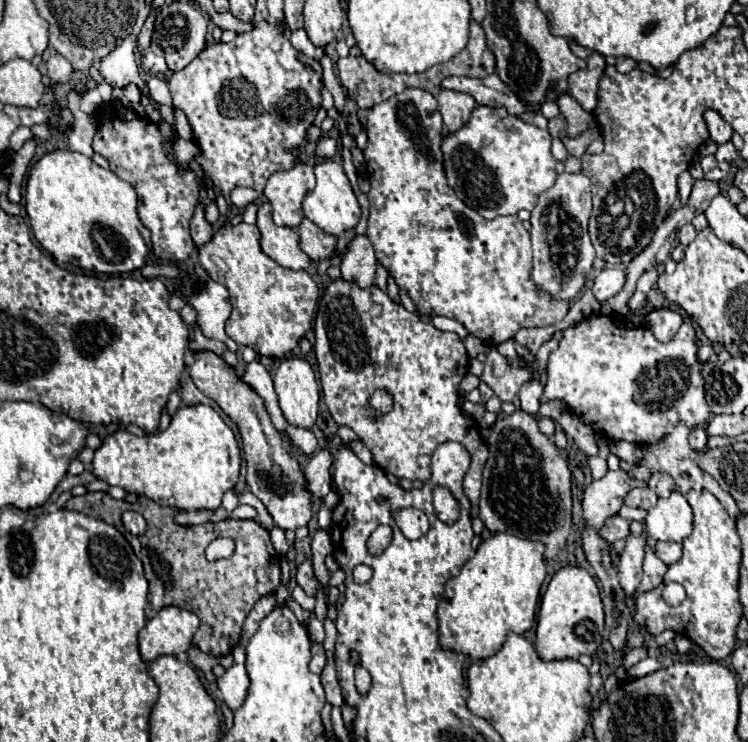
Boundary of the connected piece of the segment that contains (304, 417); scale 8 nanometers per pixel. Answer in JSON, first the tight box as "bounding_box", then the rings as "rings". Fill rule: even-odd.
{"bounding_box":[274,358,320,428],"rings":[[[304,358],[284,360],[274,372],[274,388],[284,418],[298,428],[312,428],[318,416],[320,388]]]}

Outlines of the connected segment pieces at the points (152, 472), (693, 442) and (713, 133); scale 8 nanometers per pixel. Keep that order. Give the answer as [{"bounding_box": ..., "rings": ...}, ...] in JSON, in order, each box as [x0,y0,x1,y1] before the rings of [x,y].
[{"bounding_box":[94,406,240,512],"rings":[[[186,406],[176,412],[172,418],[168,430],[162,434],[150,434],[150,436],[134,436],[126,430],[114,432],[108,438],[104,438],[102,446],[94,452],[94,474],[108,482],[110,486],[120,486],[126,492],[146,496],[154,500],[156,504],[176,508],[180,512],[190,510],[216,510],[222,504],[224,492],[232,490],[240,478],[240,446],[230,430],[230,426],[224,424],[220,414],[210,406]]]},{"bounding_box":[690,426,708,452],"rings":[[[694,426],[690,430],[690,446],[700,452],[706,448],[706,442],[708,442],[708,434],[706,434],[704,426]]]},{"bounding_box":[704,110,732,144],"rings":[[[706,110],[706,112],[704,112],[704,118],[706,118],[706,124],[708,124],[710,138],[712,138],[716,144],[726,144],[726,142],[732,138],[732,128],[730,128],[730,124],[724,122],[718,112]]]}]

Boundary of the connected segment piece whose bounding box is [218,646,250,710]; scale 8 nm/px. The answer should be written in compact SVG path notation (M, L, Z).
M236 646L232 650L232 656L234 656L234 664L232 664L232 668L228 668L224 672L222 678L218 678L218 688L222 692L224 702L232 710L236 710L246 700L246 694L248 694L248 688L250 688L250 678L248 678L246 666L244 666L244 648Z

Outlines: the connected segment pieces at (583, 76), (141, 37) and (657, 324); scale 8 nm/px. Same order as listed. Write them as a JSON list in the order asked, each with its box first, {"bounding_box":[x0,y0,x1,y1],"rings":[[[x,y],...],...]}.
[{"bounding_box":[568,52,604,112],"rings":[[[594,52],[586,58],[586,62],[588,62],[588,66],[584,70],[570,74],[568,84],[570,84],[570,94],[578,100],[578,104],[586,112],[592,112],[598,102],[596,92],[598,92],[598,82],[604,72],[604,56]]]},{"bounding_box":[138,14,154,50],"rings":[[[150,14],[146,18],[146,22],[144,22],[144,26],[142,26],[140,34],[138,34],[138,46],[142,50],[148,50],[150,48],[150,38],[152,38],[152,28],[154,28],[152,24],[154,24],[154,14]]]},{"bounding_box":[646,310,682,344],"rings":[[[654,310],[646,316],[646,324],[654,332],[656,340],[666,344],[676,336],[676,332],[682,324],[682,316],[678,312],[670,312],[670,310]]]}]

